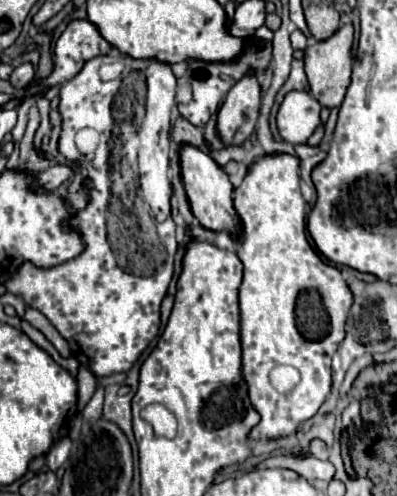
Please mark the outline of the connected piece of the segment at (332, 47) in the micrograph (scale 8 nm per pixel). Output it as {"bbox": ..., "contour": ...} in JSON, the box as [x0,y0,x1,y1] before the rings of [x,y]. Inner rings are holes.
{"bbox":[305,24,353,108],"contour":[[[343,24],[333,36],[327,40],[319,40],[313,46],[305,48],[305,72],[311,86],[311,96],[327,108],[341,106],[349,80],[351,80],[351,48],[353,48],[353,24]]]}

